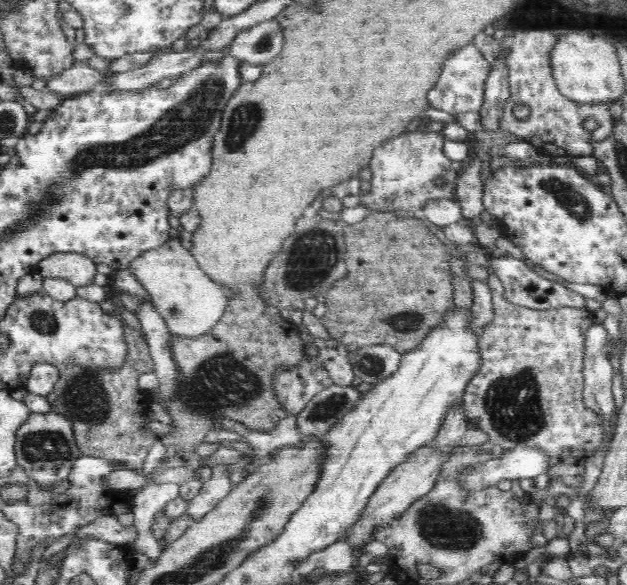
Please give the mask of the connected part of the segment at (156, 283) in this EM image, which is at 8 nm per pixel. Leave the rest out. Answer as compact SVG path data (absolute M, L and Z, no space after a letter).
M171 238L163 246L145 252L135 258L127 270L137 277L150 294L150 300L159 315L165 319L171 336L193 339L209 333L219 323L227 301L236 292L207 277L191 252L180 241L180 238Z

